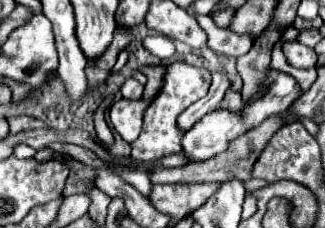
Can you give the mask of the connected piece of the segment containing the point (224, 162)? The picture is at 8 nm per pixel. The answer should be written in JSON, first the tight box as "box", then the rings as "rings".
{"box":[150,115,282,185],"rings":[[[274,115],[270,119],[266,119],[264,123],[260,123],[258,127],[250,129],[248,133],[240,135],[238,139],[234,139],[230,143],[230,147],[216,155],[214,159],[208,159],[208,161],[202,161],[202,163],[190,163],[190,165],[182,165],[182,167],[154,167],[152,173],[150,173],[150,181],[156,185],[156,183],[208,183],[208,181],[224,181],[224,179],[232,179],[232,177],[238,177],[242,181],[250,181],[252,175],[252,165],[256,163],[258,155],[262,153],[262,149],[268,145],[268,141],[272,139],[272,135],[282,127],[282,117],[280,115]]]}

